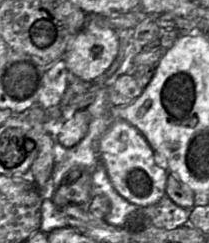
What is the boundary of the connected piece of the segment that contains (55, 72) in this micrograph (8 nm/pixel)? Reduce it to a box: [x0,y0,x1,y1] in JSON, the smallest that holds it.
[37,58,68,109]

